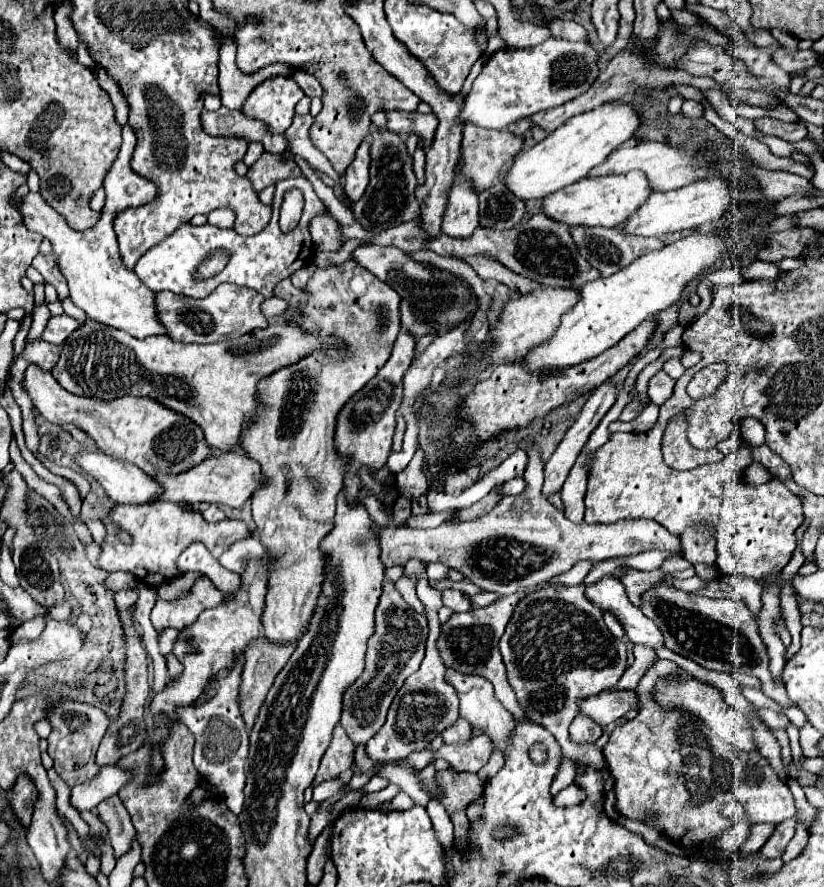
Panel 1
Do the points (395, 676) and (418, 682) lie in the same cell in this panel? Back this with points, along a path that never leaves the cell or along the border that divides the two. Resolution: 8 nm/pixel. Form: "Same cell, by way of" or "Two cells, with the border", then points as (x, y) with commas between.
Two cells, with the border (365, 746), (385, 724), (389, 707), (399, 689), (415, 671), (419, 670), (423, 662), (429, 632), (428, 620), (424, 614)

